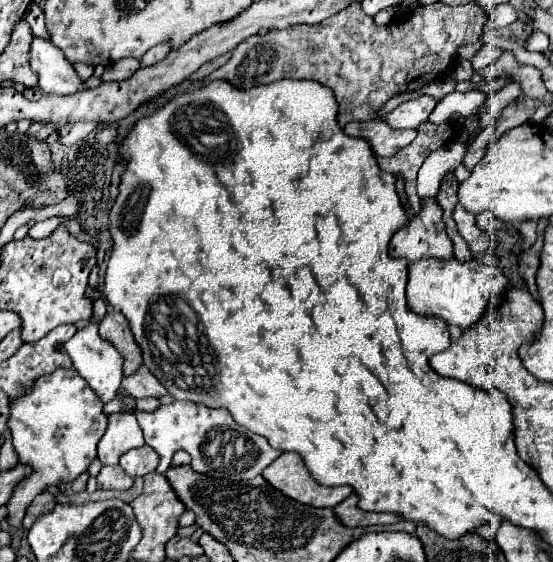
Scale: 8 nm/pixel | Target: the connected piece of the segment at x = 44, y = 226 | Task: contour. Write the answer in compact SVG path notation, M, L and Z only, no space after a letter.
M51 217L51 219L45 219L45 221L39 221L35 223L31 229L29 229L29 237L33 239L45 239L49 237L59 225L65 223L65 217Z

